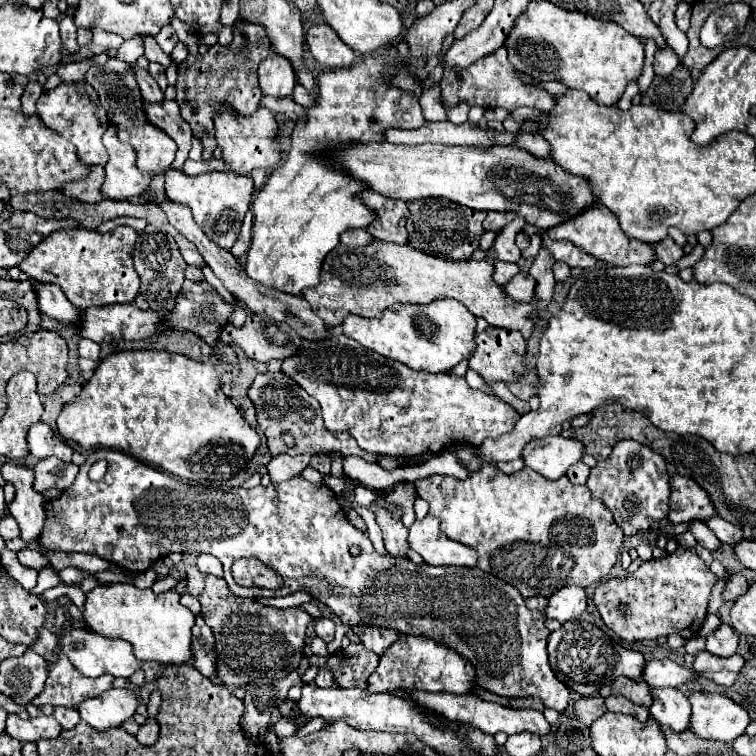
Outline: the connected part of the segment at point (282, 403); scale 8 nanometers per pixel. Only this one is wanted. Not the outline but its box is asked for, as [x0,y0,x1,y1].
[249,370,377,462]

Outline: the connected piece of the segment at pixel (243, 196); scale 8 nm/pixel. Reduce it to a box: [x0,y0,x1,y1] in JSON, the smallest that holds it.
[165,170,253,250]

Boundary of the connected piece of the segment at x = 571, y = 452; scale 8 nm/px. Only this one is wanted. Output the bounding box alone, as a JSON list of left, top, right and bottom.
[523,436,583,480]

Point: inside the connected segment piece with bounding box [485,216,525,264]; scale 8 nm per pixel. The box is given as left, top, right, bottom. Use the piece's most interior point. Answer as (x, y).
(504, 248)

